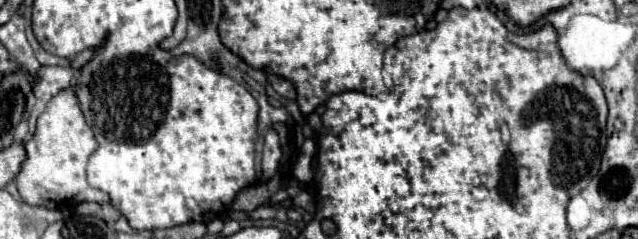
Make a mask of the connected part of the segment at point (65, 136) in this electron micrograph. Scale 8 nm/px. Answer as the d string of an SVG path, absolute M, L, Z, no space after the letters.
M72 89L60 91L50 99L46 111L38 117L34 137L24 147L28 157L16 177L16 185L24 203L48 209L54 209L54 205L58 209L70 209L82 201L108 203L108 195L90 187L86 181L86 163L88 157L96 151L96 139L84 121Z

